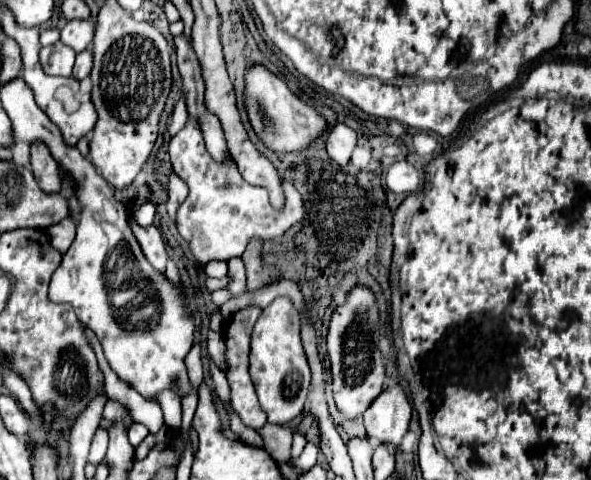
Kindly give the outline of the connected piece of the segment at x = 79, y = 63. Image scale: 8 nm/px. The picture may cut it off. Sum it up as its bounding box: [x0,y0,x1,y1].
[73,49,93,79]

